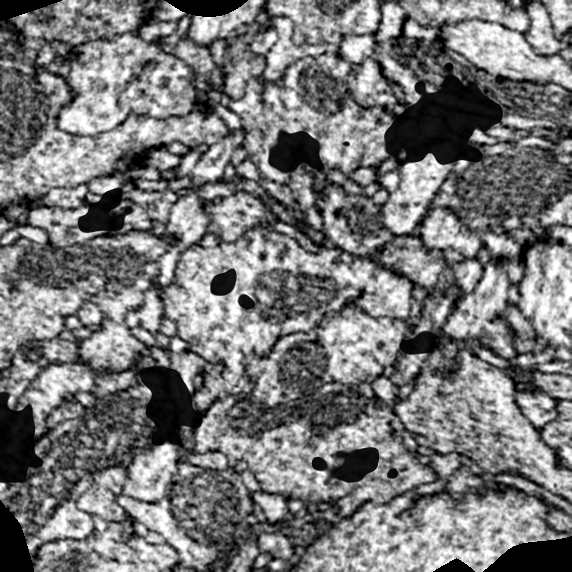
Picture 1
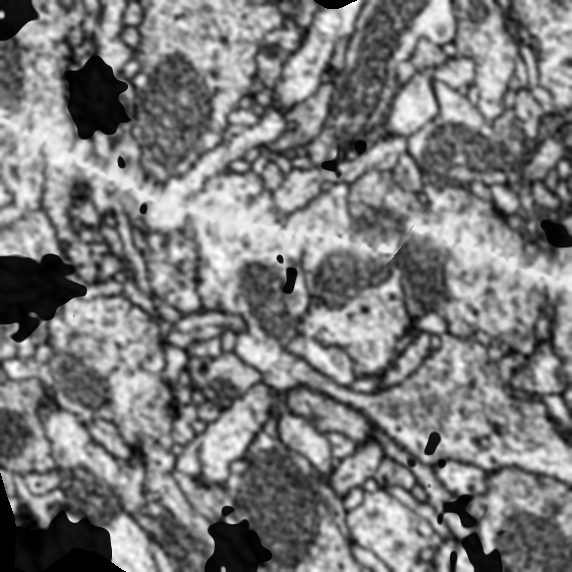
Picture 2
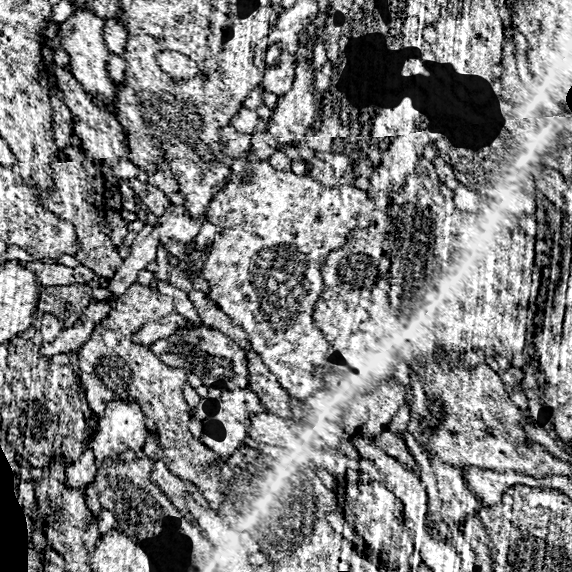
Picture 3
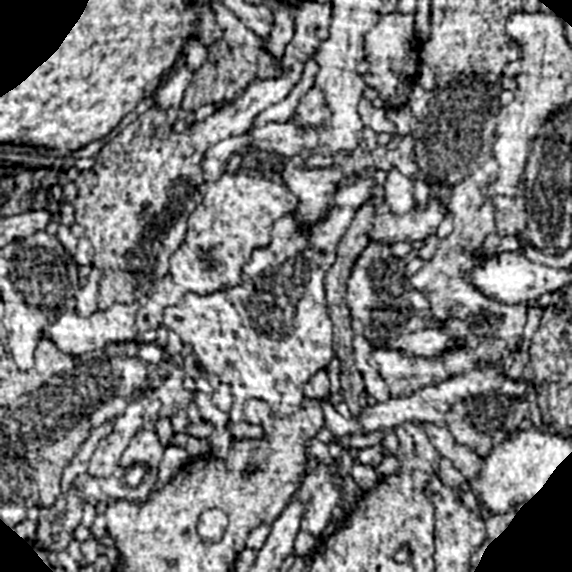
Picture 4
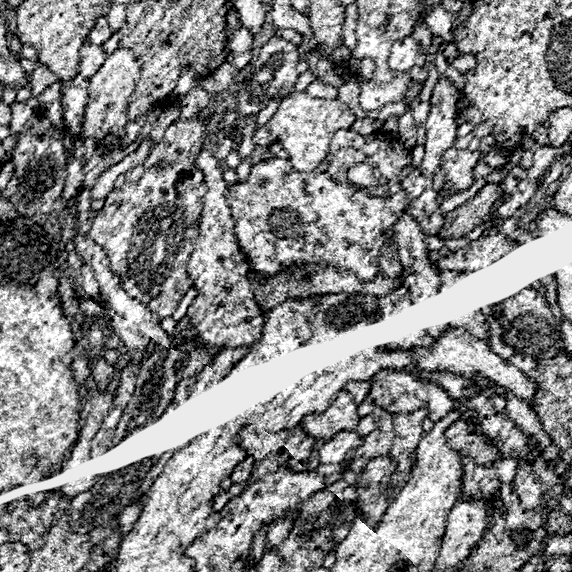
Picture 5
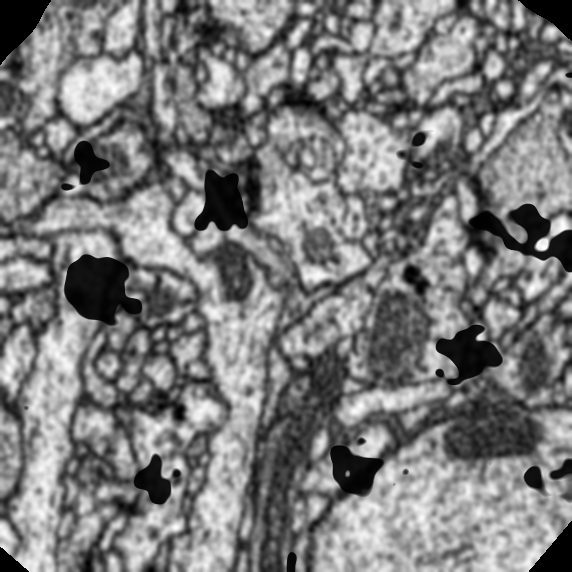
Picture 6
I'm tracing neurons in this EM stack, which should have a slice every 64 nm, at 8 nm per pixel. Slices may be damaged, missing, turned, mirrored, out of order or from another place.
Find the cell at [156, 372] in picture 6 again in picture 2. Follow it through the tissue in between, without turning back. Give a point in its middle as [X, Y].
[297, 434]

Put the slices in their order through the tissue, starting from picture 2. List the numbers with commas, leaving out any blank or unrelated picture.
2, 1, 3, 4, 5, 6

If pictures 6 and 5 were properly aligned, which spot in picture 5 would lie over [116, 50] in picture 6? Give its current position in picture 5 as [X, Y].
[571, 207]

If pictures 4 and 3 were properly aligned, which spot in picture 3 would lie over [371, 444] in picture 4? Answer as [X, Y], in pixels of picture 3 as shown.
[129, 229]

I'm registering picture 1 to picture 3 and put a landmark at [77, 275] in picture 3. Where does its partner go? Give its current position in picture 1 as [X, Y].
[215, 94]

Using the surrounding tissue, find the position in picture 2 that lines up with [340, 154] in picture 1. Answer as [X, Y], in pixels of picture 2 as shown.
[152, 389]

